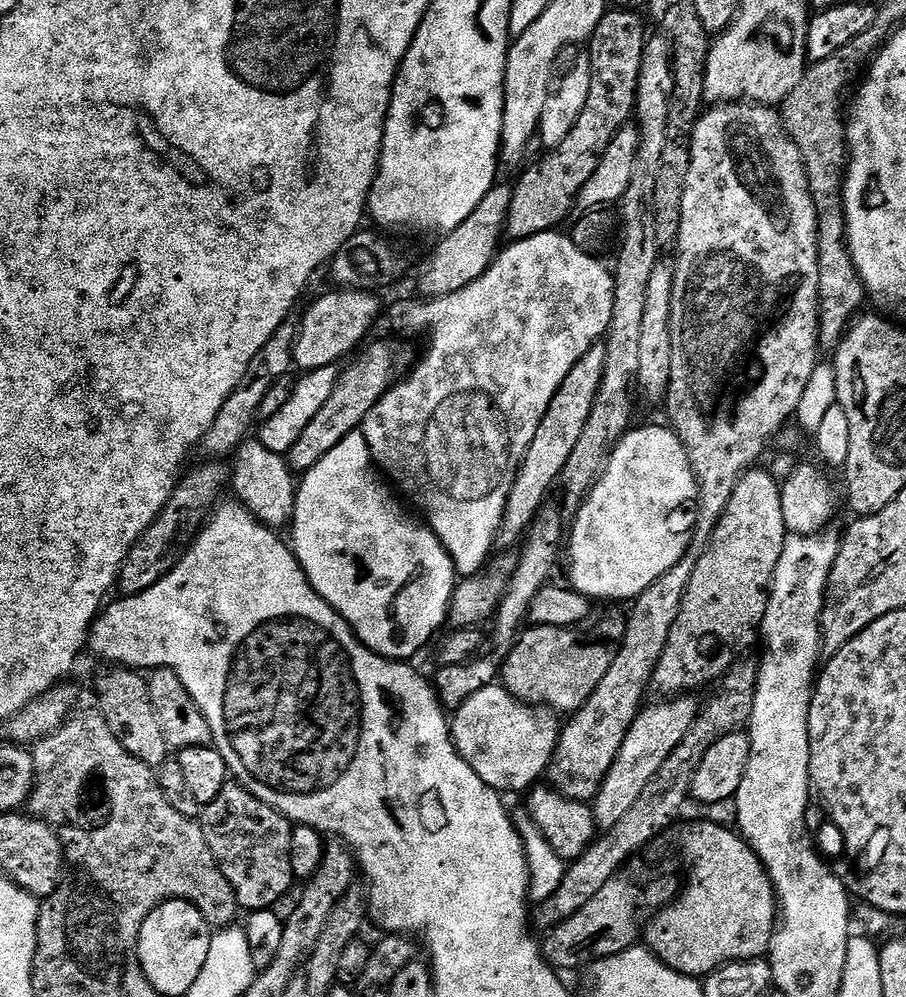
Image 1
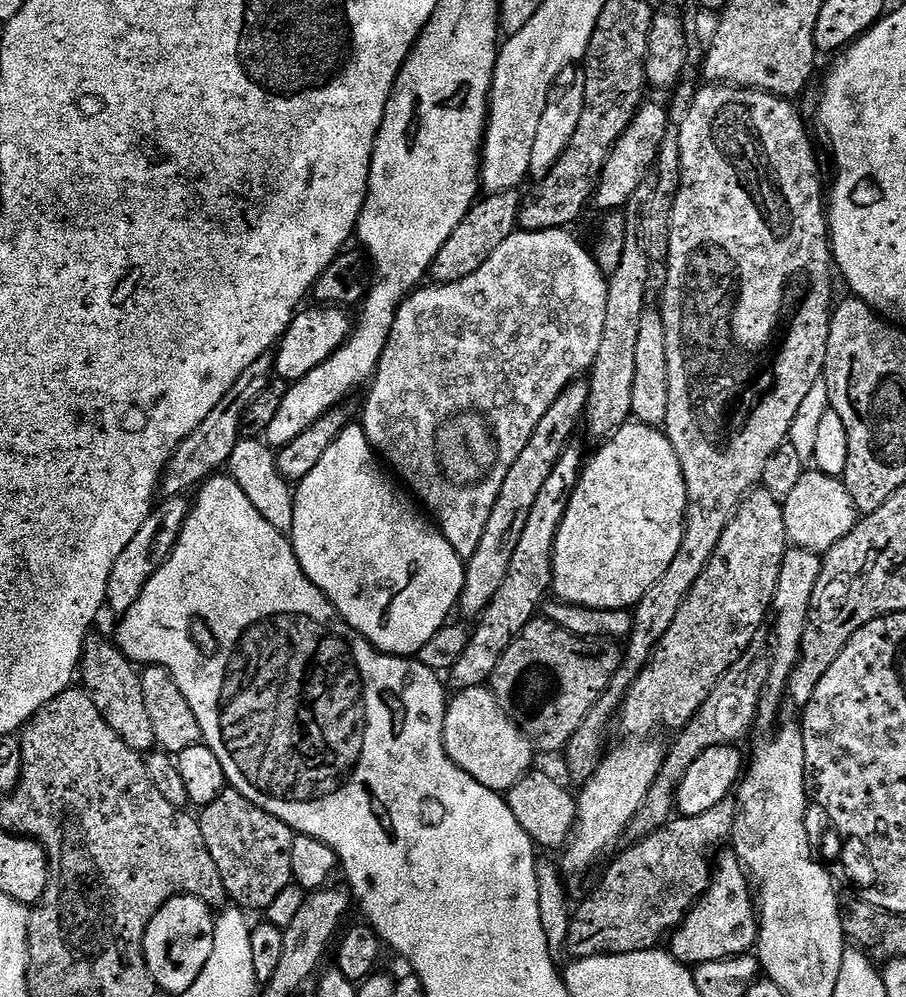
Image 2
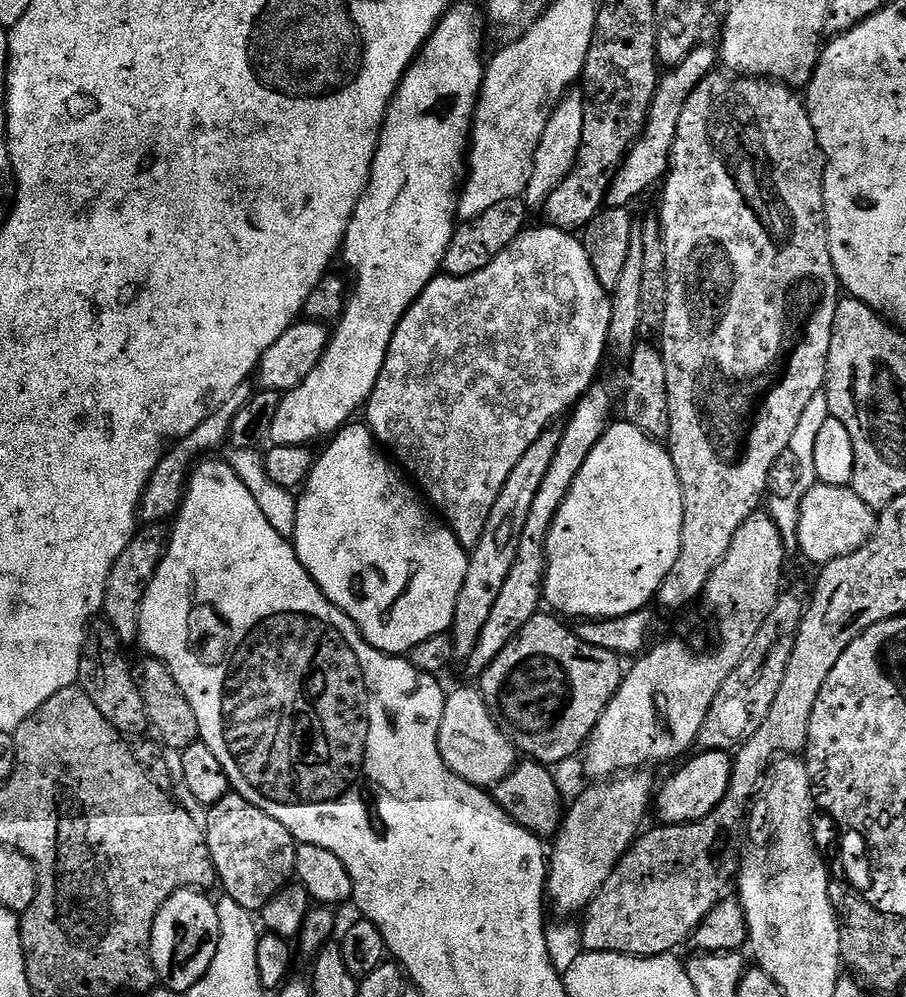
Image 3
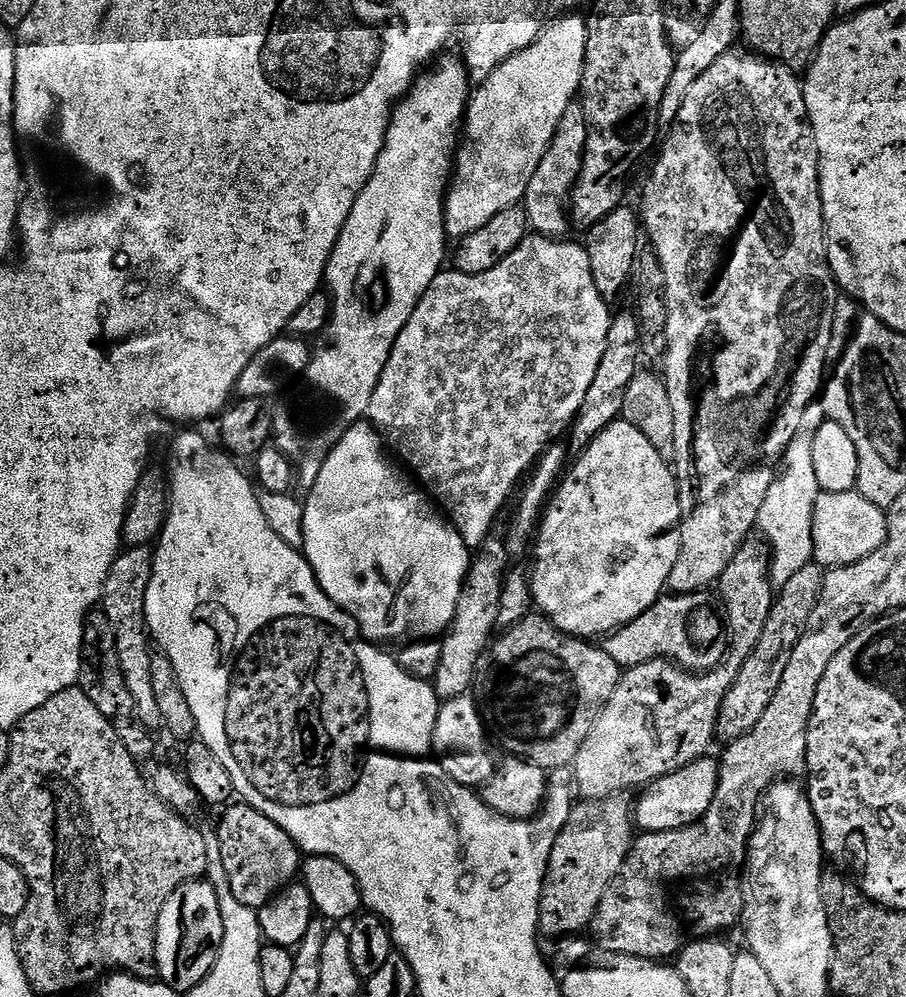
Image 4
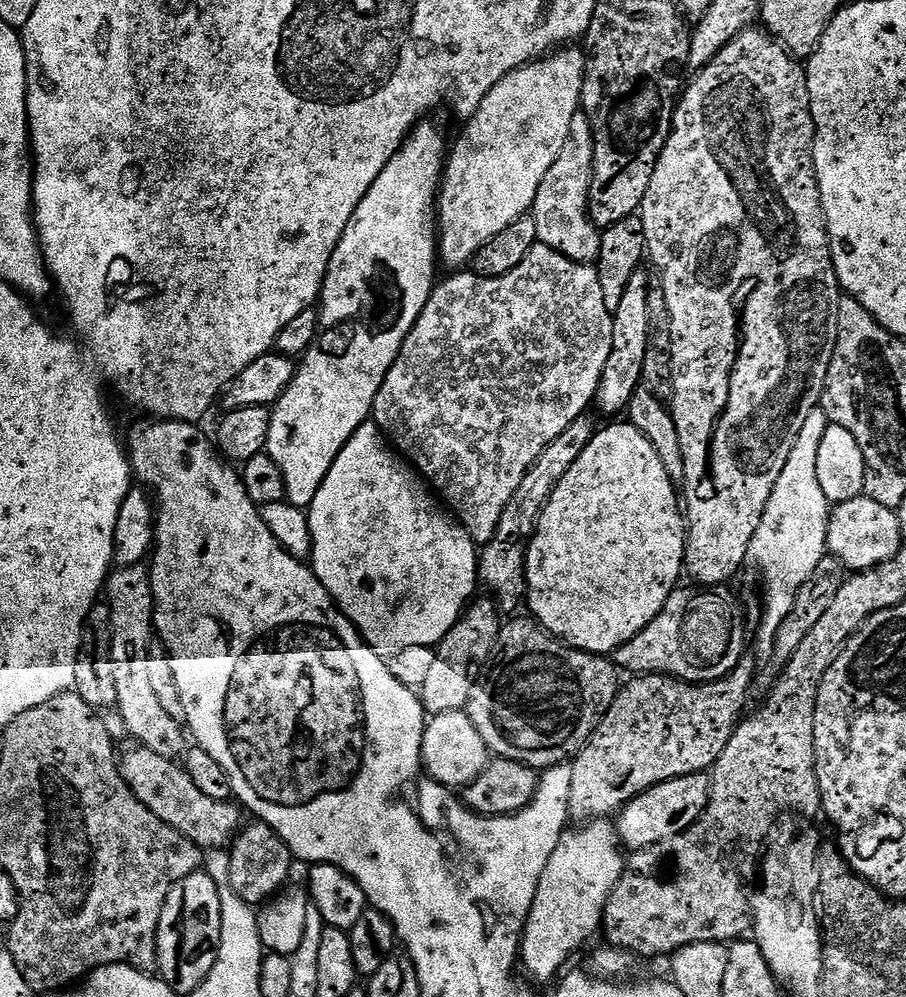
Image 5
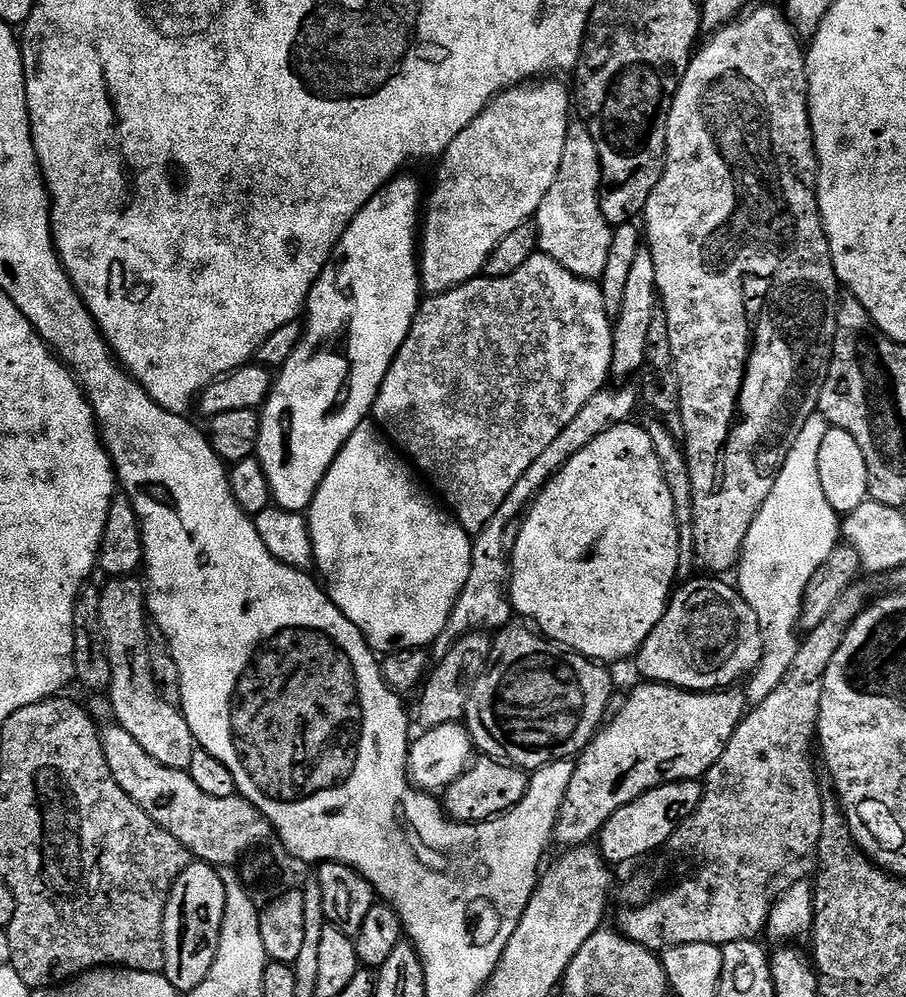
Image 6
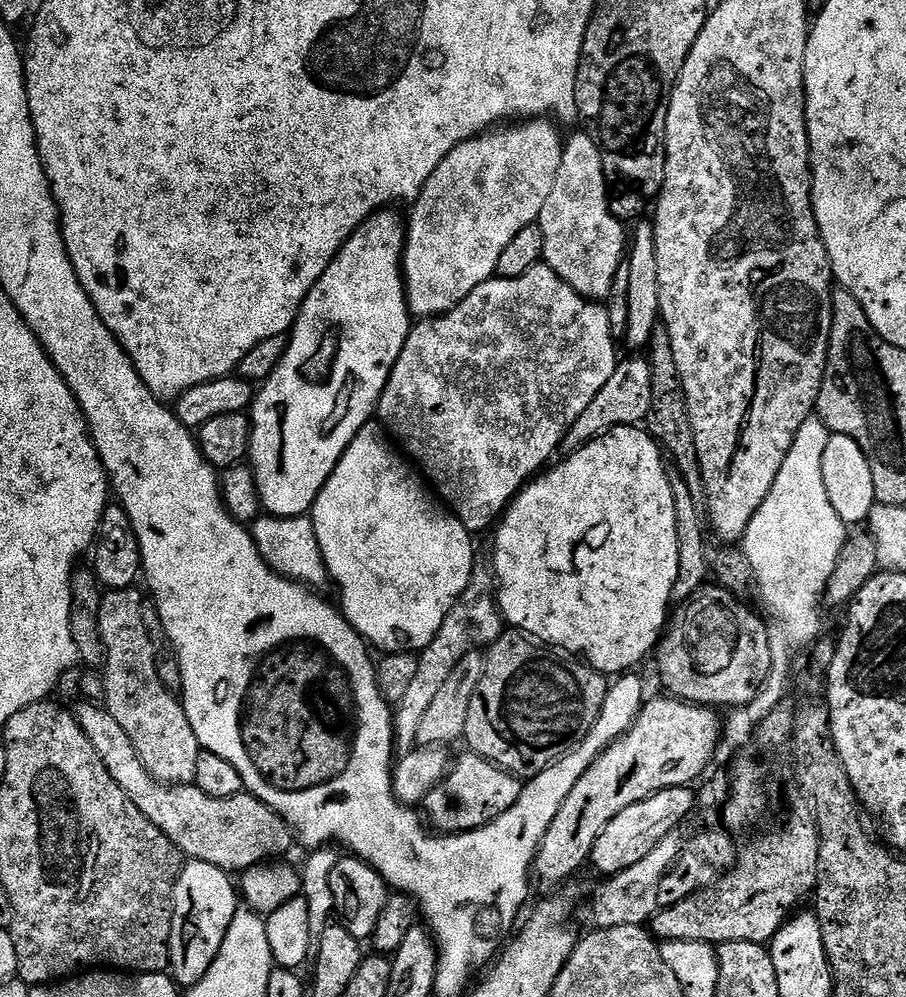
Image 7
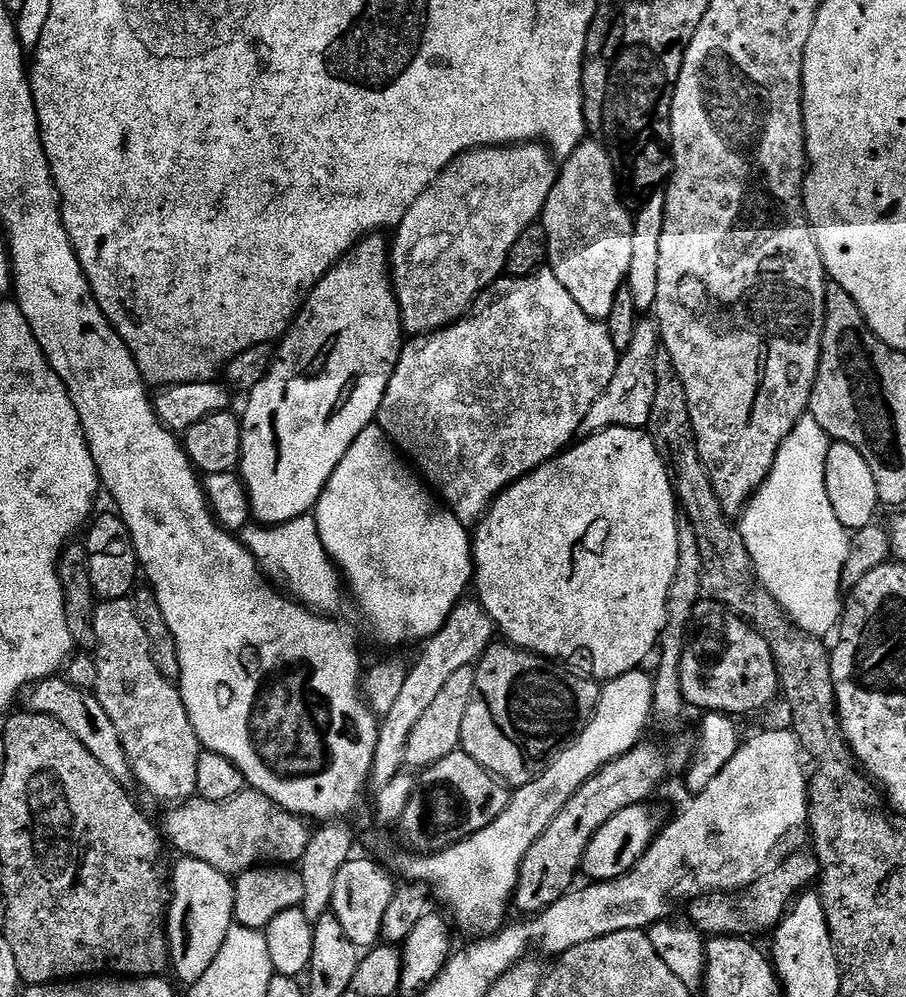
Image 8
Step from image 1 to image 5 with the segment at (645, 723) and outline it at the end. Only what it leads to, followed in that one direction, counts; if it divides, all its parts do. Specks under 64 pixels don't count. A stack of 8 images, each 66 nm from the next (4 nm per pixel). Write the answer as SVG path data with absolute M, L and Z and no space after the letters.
M601 818L589 820L579 826L569 827L554 846L554 854L550 854L550 862L546 862L546 870L542 870L542 878L538 878L538 890L534 894L534 902L530 906L530 914L526 918L524 934L520 937L520 960L522 968L536 980L552 980L564 972L566 958L577 955L580 947L601 931L604 922L604 907L624 873L626 852L620 843L620 834L611 819Z

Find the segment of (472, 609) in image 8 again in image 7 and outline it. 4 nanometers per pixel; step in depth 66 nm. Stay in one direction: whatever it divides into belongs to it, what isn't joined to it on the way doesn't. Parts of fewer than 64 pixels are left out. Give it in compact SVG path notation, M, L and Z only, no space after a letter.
M480 562L473 563L472 577L466 590L462 590L450 614L446 614L446 622L442 622L442 630L438 630L434 642L430 642L430 646L426 646L423 652L419 653L418 674L414 674L414 682L410 682L405 696L394 708L394 748L400 756L410 754L412 749L417 747L418 726L422 726L426 710L434 703L434 697L446 682L446 678L450 678L454 666L458 666L458 662L462 662L466 654L487 649L506 631L504 616L500 612L500 605L496 603L496 589L493 569Z

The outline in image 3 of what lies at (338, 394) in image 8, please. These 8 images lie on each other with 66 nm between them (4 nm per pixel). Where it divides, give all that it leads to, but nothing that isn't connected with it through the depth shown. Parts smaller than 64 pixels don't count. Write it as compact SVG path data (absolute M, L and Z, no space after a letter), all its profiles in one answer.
M453 3L412 65L405 70L400 85L392 95L384 125L380 127L380 141L368 189L350 218L342 245L342 260L344 256L356 275L356 289L351 289L348 304L340 319L335 321L328 349L324 351L318 366L310 370L300 387L283 393L278 414L274 414L270 437L272 444L311 445L311 440L320 440L324 435L327 437L339 432L355 417L352 415L359 408L361 411L367 405L368 395L382 374L398 322L402 322L408 307L441 271L444 255L458 227L458 193L466 176L472 118L476 114L480 88L484 84L486 60L480 57L480 47L484 44L480 16L482 20L481 9L479 12L472 4Z

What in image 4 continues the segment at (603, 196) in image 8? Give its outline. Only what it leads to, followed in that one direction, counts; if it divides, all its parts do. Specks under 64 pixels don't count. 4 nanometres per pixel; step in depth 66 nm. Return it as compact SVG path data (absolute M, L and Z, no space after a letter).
M574 102L562 116L562 122L558 124L558 130L554 134L554 142L550 150L546 150L542 166L538 166L538 170L534 172L534 178L530 180L530 186L522 201L533 233L553 238L569 235L567 232L568 228L570 229L570 201L582 170L587 141L588 123L584 105Z

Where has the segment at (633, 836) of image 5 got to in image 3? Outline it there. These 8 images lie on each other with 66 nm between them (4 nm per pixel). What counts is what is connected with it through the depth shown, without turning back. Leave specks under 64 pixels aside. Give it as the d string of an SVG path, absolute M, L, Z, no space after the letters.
M701 751L699 755L693 755L684 762L689 764L681 763L676 776L670 777L661 788L659 785L654 796L654 812L660 815L661 825L687 824L706 818L706 814L713 812L722 802L722 798L726 798L732 777L733 757L726 752Z

